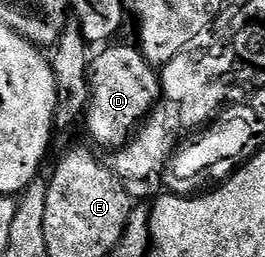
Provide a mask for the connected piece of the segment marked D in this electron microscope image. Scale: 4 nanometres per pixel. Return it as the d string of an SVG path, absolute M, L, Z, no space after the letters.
M115 44L94 53L89 64L89 99L85 121L87 132L103 148L123 147L151 114L161 95L161 76L149 61L139 53L138 47Z

